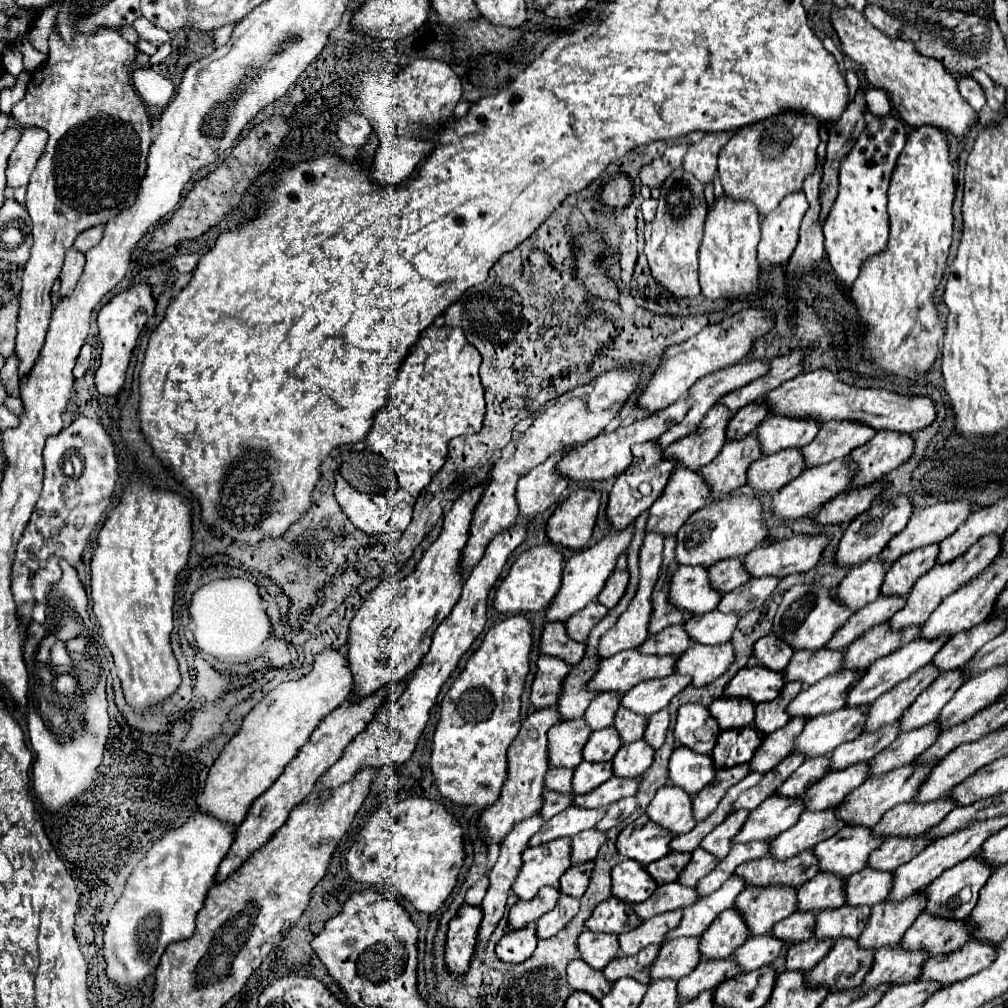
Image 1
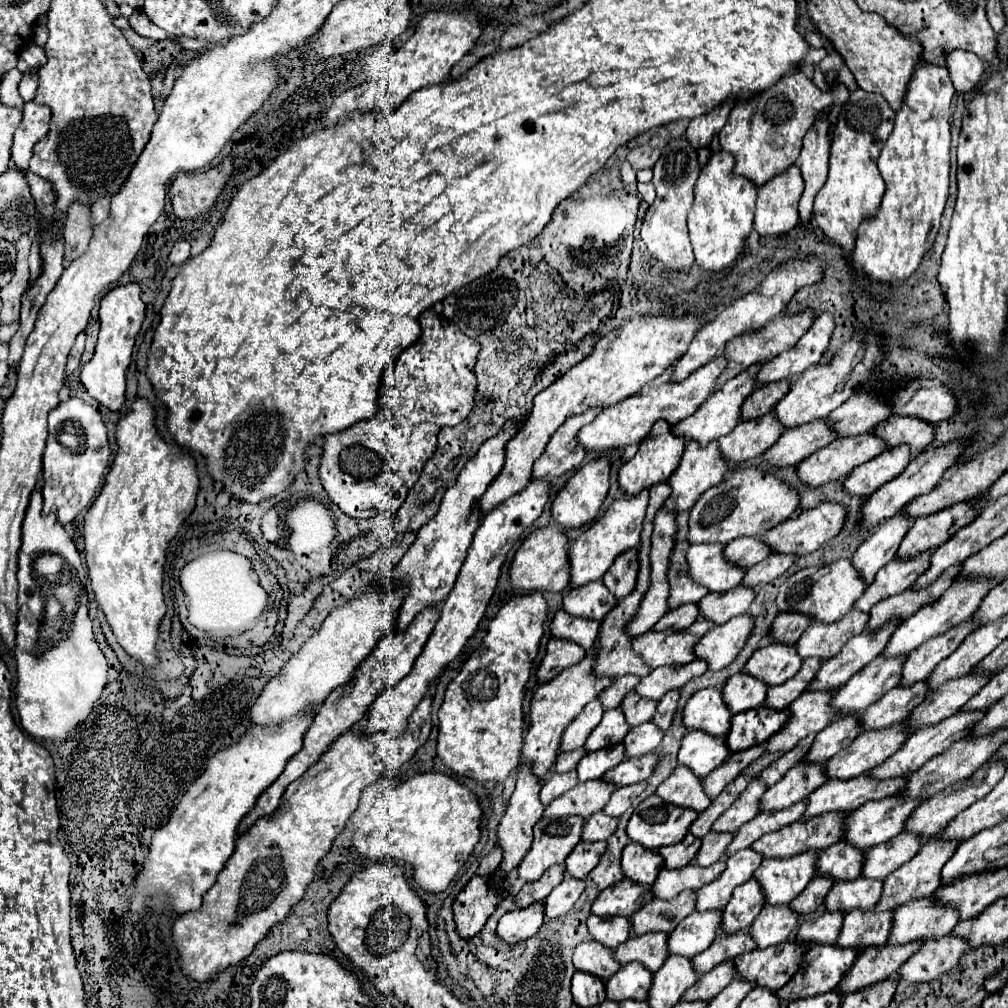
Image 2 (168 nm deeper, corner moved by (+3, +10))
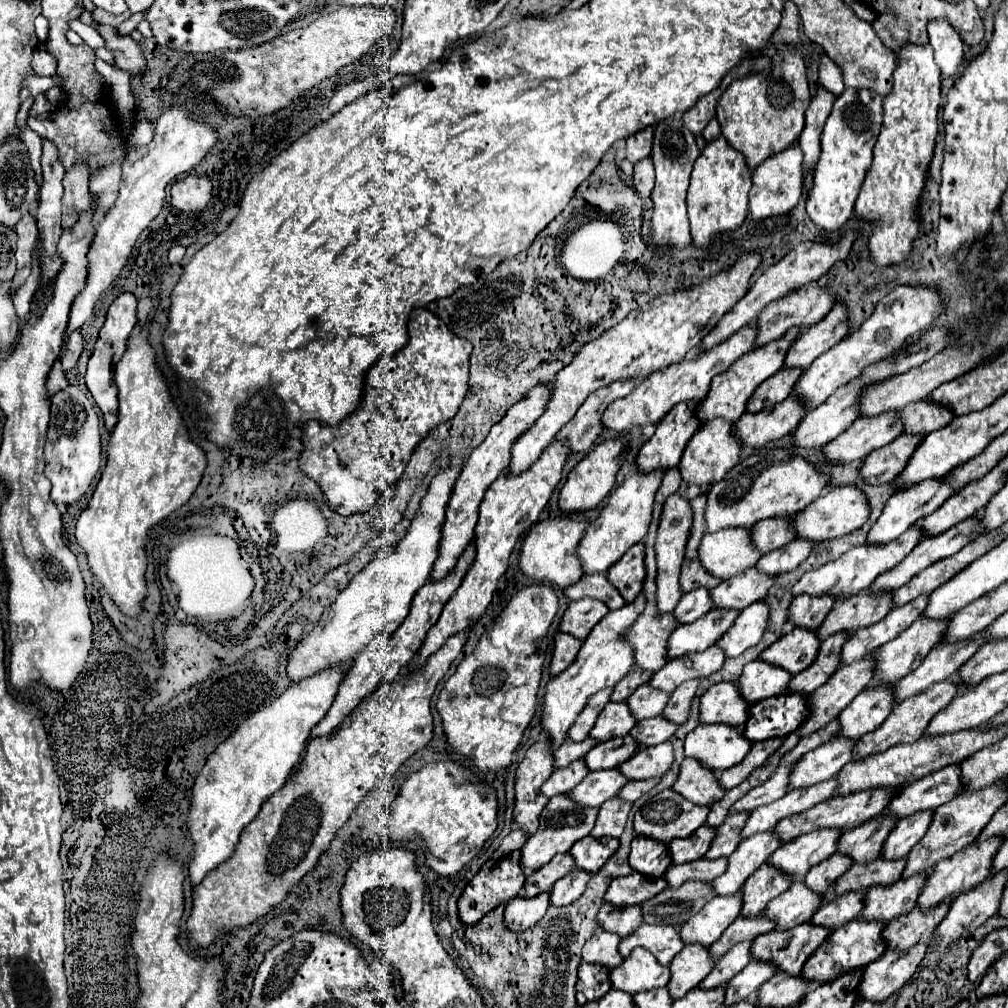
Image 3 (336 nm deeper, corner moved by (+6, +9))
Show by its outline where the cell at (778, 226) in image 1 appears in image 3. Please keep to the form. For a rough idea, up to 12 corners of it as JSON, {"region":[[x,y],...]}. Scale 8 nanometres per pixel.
{"region":[[795,145],[753,169],[749,215],[789,215],[803,191]]}

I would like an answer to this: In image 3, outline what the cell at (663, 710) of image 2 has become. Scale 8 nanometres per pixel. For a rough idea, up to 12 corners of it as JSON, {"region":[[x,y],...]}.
{"region":[[685,681],[671,693],[661,717],[681,725],[699,681]]}

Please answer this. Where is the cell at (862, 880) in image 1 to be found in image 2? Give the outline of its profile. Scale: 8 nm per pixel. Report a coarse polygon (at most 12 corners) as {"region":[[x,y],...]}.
{"region":[[900,832],[868,848],[862,876],[884,880],[912,860],[920,836]]}

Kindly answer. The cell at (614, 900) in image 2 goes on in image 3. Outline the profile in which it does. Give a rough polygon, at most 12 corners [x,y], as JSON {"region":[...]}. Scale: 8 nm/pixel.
{"region":[[639,873],[611,881],[605,903],[641,905],[663,891],[665,879]]}

